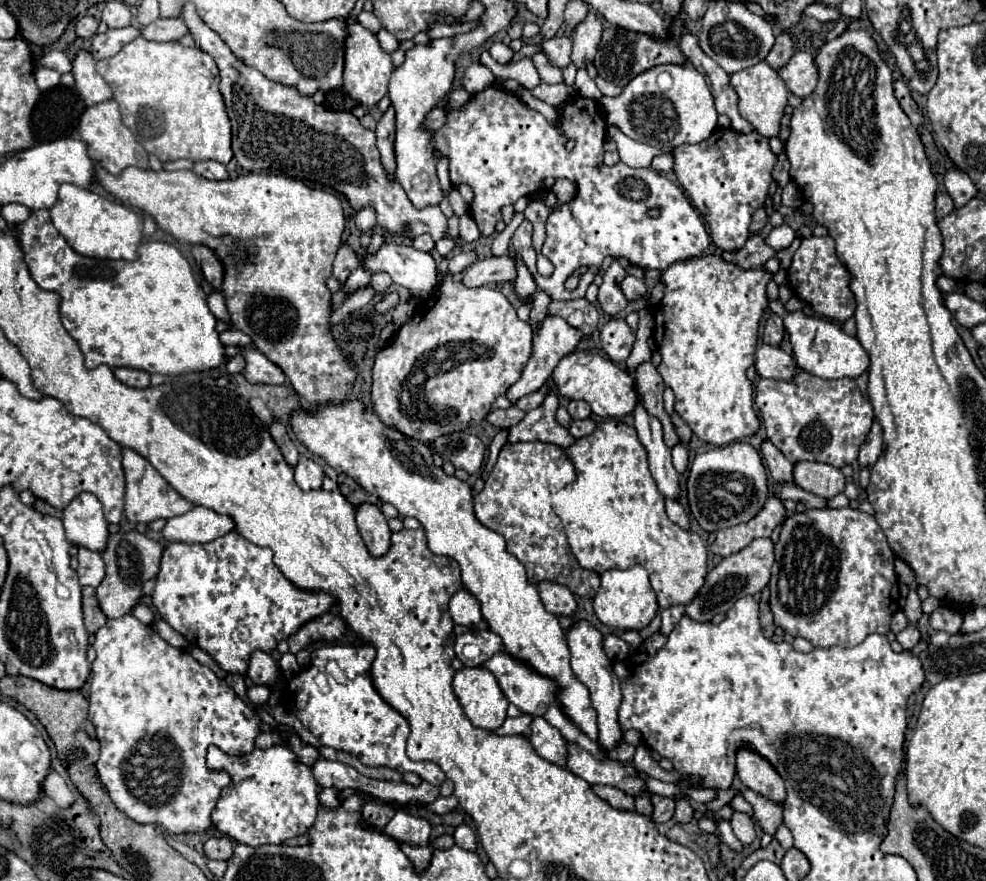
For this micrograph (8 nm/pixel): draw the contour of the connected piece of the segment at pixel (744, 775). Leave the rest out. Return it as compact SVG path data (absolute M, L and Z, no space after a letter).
M741 747L737 751L737 775L743 781L745 787L773 799L773 801L783 801L785 799L785 783L781 775L763 759L759 753L751 751L751 747Z

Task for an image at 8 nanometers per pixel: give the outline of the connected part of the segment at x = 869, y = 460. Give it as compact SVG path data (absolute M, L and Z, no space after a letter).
M873 421L873 427L867 433L867 439L859 451L859 459L857 459L859 465L861 467L873 465L877 461L877 457L881 455L881 449L883 449L883 431L881 431L881 425L877 421Z

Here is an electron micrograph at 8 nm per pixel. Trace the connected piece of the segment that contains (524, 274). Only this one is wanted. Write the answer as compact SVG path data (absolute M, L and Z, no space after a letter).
M515 257L515 259L517 259L517 279L513 281L515 291L517 291L517 295L519 295L523 301L529 301L529 303L531 303L533 297L535 297L537 285L535 285L531 273L527 271L527 267L523 265L523 261L521 261L519 257Z

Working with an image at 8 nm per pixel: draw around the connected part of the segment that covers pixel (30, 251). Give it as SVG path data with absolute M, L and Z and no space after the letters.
M49 209L31 211L27 221L15 225L15 231L33 281L43 291L59 293L59 315L63 327L79 343L87 369L109 365L111 369L133 367L147 373L185 375L193 371L209 371L227 363L225 345L221 343L215 329L217 319L207 307L207 295L195 281L189 261L175 245L163 241L147 241L139 247L139 259L135 261L103 261L85 257L75 253L59 235L51 223Z

